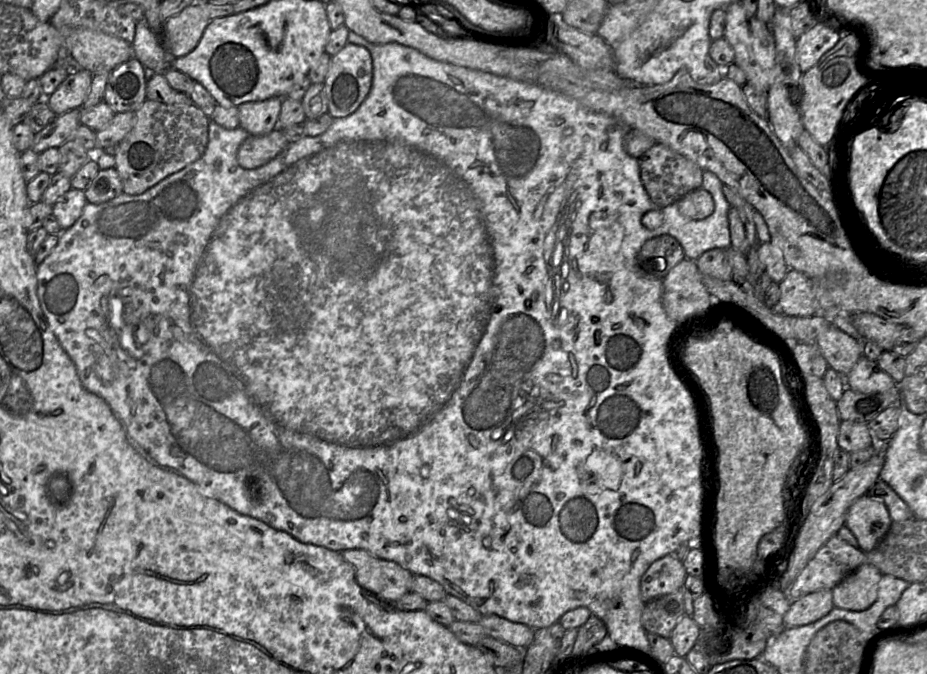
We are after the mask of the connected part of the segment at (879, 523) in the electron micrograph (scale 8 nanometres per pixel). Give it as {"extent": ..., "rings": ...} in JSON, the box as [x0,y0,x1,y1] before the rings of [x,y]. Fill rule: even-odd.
{"extent":[845,495,892,552],"rings":[[[863,495],[856,499],[846,513],[845,523],[863,552],[872,551],[886,535],[892,520],[880,499]]]}

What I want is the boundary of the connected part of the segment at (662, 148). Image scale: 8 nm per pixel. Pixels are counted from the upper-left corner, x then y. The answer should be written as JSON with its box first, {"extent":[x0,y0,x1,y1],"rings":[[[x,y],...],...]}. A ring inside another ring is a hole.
{"extent":[638,144,704,207],"rings":[[[655,144],[638,160],[642,184],[650,200],[659,207],[675,203],[688,193],[702,186],[704,171],[696,163],[663,144]]]}

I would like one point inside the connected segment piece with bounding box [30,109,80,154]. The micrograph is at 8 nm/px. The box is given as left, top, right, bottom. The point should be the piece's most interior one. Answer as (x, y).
(62, 129)

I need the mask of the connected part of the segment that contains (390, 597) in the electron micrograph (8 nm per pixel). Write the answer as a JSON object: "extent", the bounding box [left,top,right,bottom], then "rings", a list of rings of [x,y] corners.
{"extent":[339,550,419,601],"rings":[[[346,550],[339,553],[351,565],[356,582],[384,601],[396,601],[409,592],[412,575],[419,575],[395,561],[379,558],[366,550]]]}

